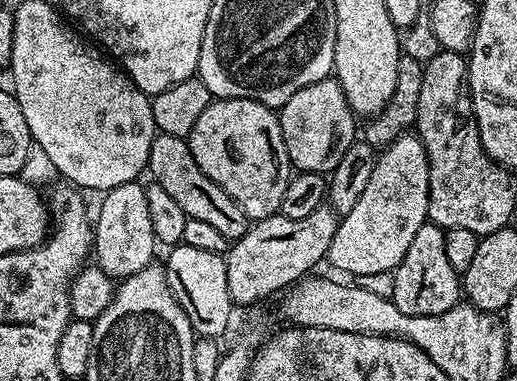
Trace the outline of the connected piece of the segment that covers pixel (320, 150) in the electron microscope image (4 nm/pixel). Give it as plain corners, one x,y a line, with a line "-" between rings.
334,78
304,86
304,90
296,90
296,94
292,94
292,98
288,98
286,105
278,112
278,121
284,134
288,158
298,172
333,172
344,158
348,146
352,146
356,139
354,111

